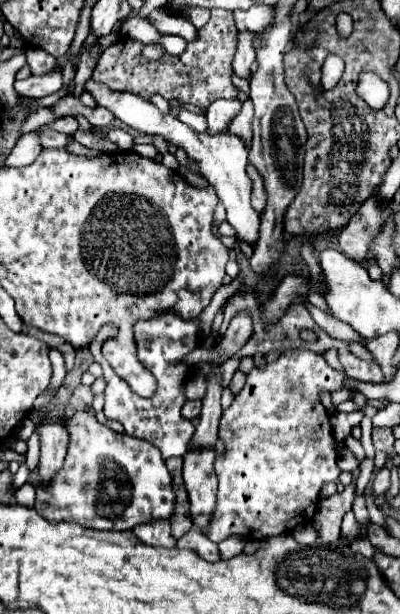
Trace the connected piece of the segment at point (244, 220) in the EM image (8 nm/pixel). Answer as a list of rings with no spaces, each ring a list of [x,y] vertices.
[[[87,80],[85,88],[93,94],[93,98],[97,100],[97,104],[109,108],[115,118],[119,118],[121,122],[125,122],[127,126],[131,126],[137,132],[143,134],[159,134],[163,136],[167,142],[183,148],[187,152],[187,156],[191,156],[195,162],[199,162],[199,170],[201,174],[209,180],[209,184],[217,190],[217,196],[221,200],[221,204],[227,210],[227,222],[237,230],[237,238],[245,240],[249,244],[257,242],[257,226],[259,226],[259,214],[251,208],[249,204],[249,196],[251,196],[251,180],[245,172],[247,166],[247,154],[249,148],[239,140],[239,136],[223,132],[223,134],[197,134],[193,130],[189,130],[189,126],[185,126],[183,122],[179,122],[177,118],[173,118],[171,114],[163,116],[153,104],[129,94],[129,92],[113,92],[107,86],[101,86],[95,80]]]

